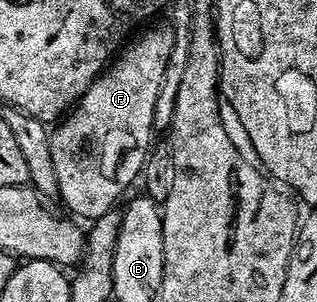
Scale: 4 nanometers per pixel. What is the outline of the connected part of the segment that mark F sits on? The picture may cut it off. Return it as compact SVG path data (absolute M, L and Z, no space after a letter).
M169 24L153 26L146 34L140 34L116 55L112 65L101 71L100 76L87 88L85 95L77 101L77 105L56 123L55 129L49 135L51 164L55 164L55 180L59 180L60 201L65 201L66 208L70 210L68 213L78 214L73 215L78 219L92 220L110 213L116 207L113 205L120 200L121 193L136 178L138 181L139 175L144 171L147 151L151 146L149 137L154 137L155 134L155 99L163 84L163 68L167 68L167 56L171 56L175 36L173 27Z

